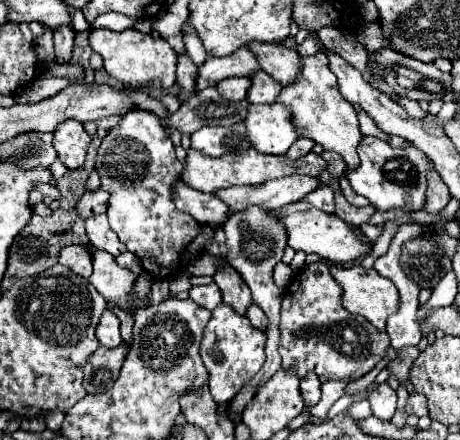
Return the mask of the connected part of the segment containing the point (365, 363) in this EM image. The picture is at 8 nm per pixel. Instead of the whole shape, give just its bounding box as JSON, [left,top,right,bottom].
[280,262,390,382]

